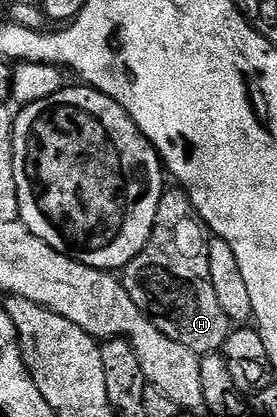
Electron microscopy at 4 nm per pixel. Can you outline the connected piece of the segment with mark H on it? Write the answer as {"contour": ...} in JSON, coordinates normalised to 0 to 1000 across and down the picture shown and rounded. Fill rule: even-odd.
{"contour":[[[639,446],[603,448],[578,475],[563,532],[520,600],[437,645],[433,669],[462,715],[505,734],[578,801],[679,830],[718,856],[798,844],[838,775],[809,753],[755,645],[751,549],[693,494],[686,468]]]}

